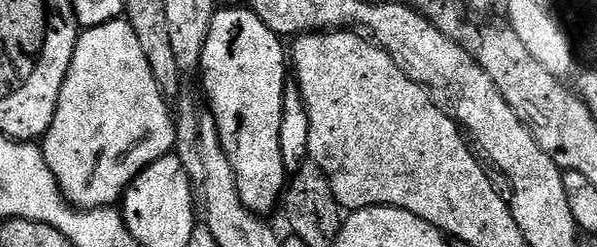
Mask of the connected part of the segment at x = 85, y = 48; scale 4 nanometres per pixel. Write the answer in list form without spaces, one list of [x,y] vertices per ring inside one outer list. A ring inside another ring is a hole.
[[[120,18],[110,20],[101,26],[80,31],[79,41],[73,50],[73,62],[69,66],[69,74],[61,86],[61,94],[57,98],[57,110],[53,114],[53,122],[47,133],[41,138],[41,147],[45,154],[45,162],[49,162],[49,170],[53,170],[53,178],[57,186],[63,192],[63,197],[71,203],[74,208],[86,210],[89,208],[110,208],[122,201],[127,187],[134,182],[141,173],[153,162],[157,162],[163,156],[172,155],[175,146],[175,117],[169,102],[163,96],[163,91],[157,86],[157,78],[153,78],[153,70],[149,70],[149,58],[145,58],[144,52],[137,38],[133,34],[133,26],[126,19]]]

